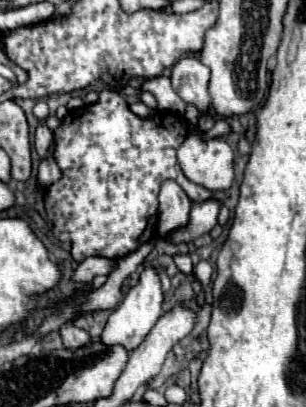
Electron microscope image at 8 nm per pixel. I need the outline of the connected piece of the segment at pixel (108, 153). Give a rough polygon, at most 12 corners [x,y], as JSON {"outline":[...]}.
{"outline":[[112,89],[54,133],[44,189],[74,261],[122,259],[158,231],[180,115],[142,119]]}

